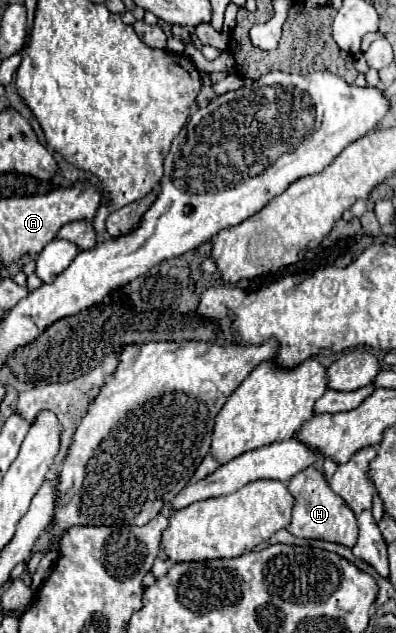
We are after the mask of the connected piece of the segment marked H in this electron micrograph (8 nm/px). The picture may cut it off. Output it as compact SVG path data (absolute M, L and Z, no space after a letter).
M308 467L308 469L296 473L288 481L288 491L294 497L294 509L292 509L290 525L286 529L294 537L322 539L322 541L338 543L338 545L344 545L344 547L350 547L350 549L356 545L356 541L358 541L358 521L356 521L354 513L344 505L344 501L336 493L332 493L332 489L328 487L320 469Z

